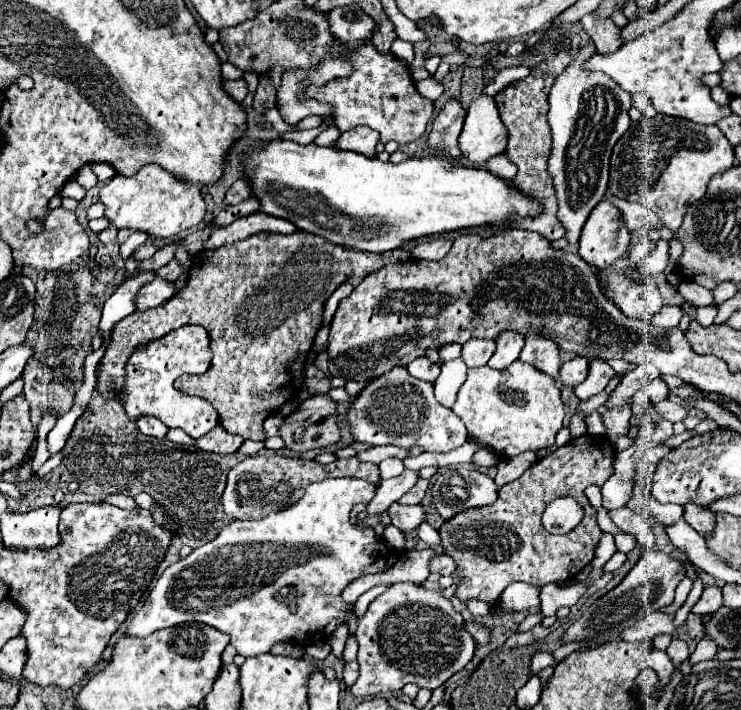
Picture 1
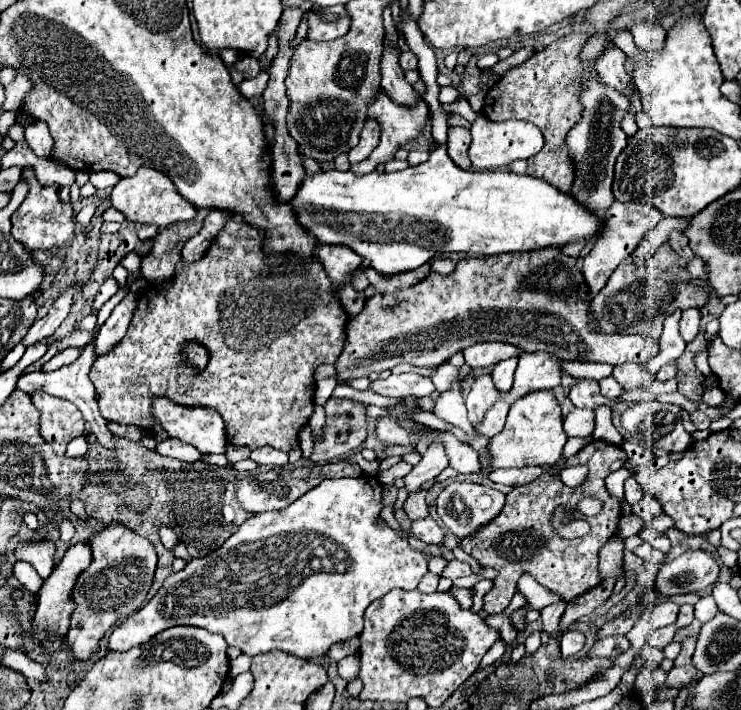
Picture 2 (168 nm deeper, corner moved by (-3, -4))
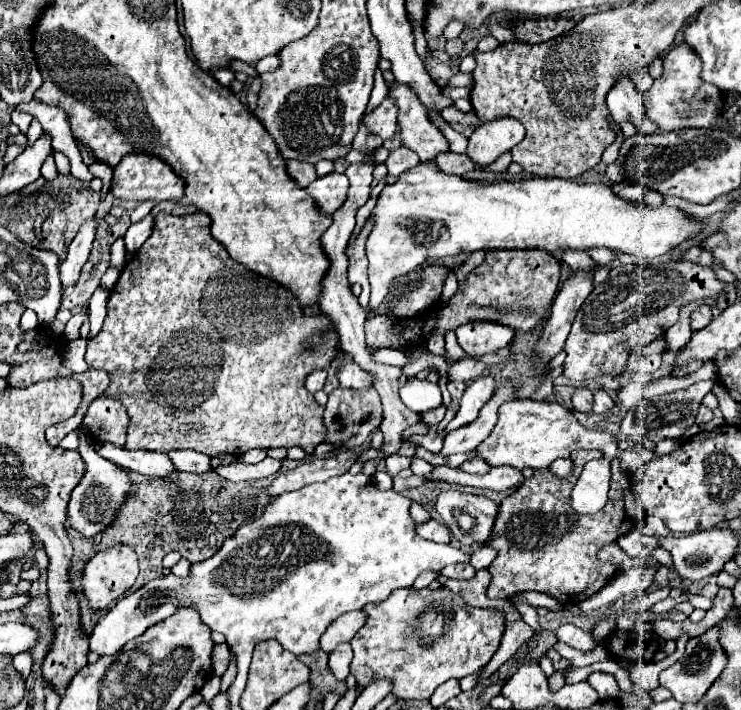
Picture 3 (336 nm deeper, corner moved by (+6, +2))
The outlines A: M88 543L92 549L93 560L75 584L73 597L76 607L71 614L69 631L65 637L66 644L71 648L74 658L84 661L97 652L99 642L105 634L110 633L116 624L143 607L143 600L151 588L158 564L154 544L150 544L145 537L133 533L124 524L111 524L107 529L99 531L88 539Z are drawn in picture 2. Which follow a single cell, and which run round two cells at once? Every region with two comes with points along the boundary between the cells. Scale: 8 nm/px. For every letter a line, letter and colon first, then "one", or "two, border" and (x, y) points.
A: one

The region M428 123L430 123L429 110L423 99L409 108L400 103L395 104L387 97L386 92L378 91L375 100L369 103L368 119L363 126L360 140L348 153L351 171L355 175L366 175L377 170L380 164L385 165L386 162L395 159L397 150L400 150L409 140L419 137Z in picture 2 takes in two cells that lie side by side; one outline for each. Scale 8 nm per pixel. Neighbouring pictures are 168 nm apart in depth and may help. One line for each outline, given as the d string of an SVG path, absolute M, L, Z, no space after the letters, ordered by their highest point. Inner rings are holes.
M378 91L376 93L375 100L369 103L368 106L368 118L376 118L381 125L381 137L377 147L374 148L368 159L361 161L356 165L351 165L350 169L355 175L366 175L377 170L377 166L380 164L386 164L395 159L397 150L402 148L402 145L406 144L409 140L416 139L420 136L420 133L424 130L424 127L430 123L429 110L427 109L427 103L422 99L418 101L418 104L409 108L395 104L390 98L387 97L387 93L384 91Z
M368 118L363 126L360 140L357 146L349 151L348 157L351 165L356 165L361 161L368 159L374 148L380 142L381 125L376 118Z

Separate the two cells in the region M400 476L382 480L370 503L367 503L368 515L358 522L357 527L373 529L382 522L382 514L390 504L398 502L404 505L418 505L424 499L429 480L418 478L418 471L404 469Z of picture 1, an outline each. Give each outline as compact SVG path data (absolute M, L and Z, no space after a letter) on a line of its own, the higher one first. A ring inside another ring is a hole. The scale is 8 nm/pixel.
M404 469L400 476L382 480L376 487L376 492L370 503L367 503L366 512L368 515L358 522L357 527L373 529L382 522L382 514L388 510L390 504L401 500L406 492L410 491L417 484L418 471Z
M418 479L417 484L414 484L414 487L410 491L406 492L405 496L401 497L401 500L397 502L404 505L418 505L424 499L427 488L429 487L428 479Z

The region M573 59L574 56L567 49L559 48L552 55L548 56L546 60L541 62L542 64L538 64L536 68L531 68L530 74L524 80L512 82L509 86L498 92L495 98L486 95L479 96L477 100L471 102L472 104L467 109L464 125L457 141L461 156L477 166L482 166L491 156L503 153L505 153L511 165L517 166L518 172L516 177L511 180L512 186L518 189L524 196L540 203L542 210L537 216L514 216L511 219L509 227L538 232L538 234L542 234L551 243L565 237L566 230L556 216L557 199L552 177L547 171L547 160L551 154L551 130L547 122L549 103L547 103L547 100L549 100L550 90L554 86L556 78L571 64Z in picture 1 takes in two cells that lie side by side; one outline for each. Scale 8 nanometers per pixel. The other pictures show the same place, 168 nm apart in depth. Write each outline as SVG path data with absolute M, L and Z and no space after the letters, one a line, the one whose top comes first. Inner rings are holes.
M559 48L546 60L531 68L524 80L518 80L506 86L495 96L500 119L508 130L508 143L505 155L511 165L518 168L516 177L511 180L512 186L529 199L541 204L542 210L537 216L513 217L509 227L538 232L546 240L552 241L565 237L566 230L557 219L557 199L552 177L547 171L547 160L551 154L551 130L547 122L550 90L556 78L573 61L574 56L567 49Z
M482 95L471 103L467 109L464 125L457 142L461 156L477 166L482 166L491 156L505 153L509 133L500 119L495 98Z

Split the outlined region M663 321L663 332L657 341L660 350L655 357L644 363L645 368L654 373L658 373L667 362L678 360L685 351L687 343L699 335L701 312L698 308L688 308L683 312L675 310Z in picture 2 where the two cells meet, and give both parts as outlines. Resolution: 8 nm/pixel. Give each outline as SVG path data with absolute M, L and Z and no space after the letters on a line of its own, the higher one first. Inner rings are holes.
M688 308L682 312L679 333L685 342L692 342L701 330L701 312L698 308Z
M675 310L673 314L669 314L663 323L663 332L661 338L657 341L659 344L659 352L652 359L645 362L645 368L654 373L658 373L662 366L671 362L671 360L678 360L685 351L687 342L681 337L679 333L679 321L682 316L681 310Z

